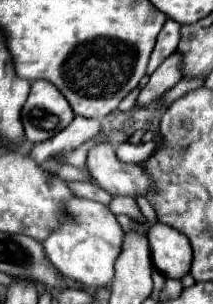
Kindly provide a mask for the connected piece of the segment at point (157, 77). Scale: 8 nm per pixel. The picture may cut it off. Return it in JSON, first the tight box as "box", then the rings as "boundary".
{"box":[137,51,183,105],"boundary":[[[175,51],[149,77],[149,83],[141,89],[137,103],[147,105],[149,101],[153,101],[153,99],[161,97],[165,91],[169,91],[181,79],[183,79],[183,53]]]}

